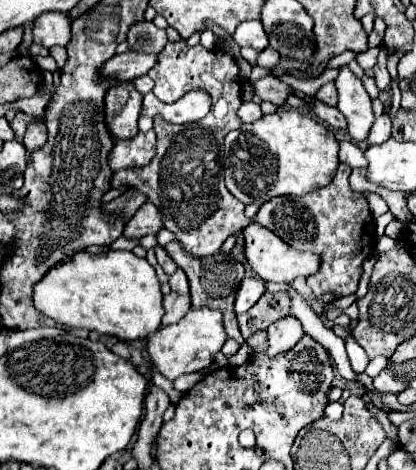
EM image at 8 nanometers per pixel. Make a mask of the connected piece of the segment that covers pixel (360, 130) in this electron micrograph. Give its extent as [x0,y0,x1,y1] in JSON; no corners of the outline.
[335,66,375,142]

